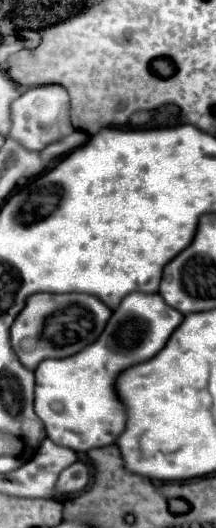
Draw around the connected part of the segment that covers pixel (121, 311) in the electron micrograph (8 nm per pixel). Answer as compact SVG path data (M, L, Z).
M131 293L113 311L103 335L91 347L67 359L39 363L35 369L35 413L45 423L47 437L77 453L115 443L127 421L127 409L115 389L119 371L155 357L181 321L183 313L169 307L159 293Z

